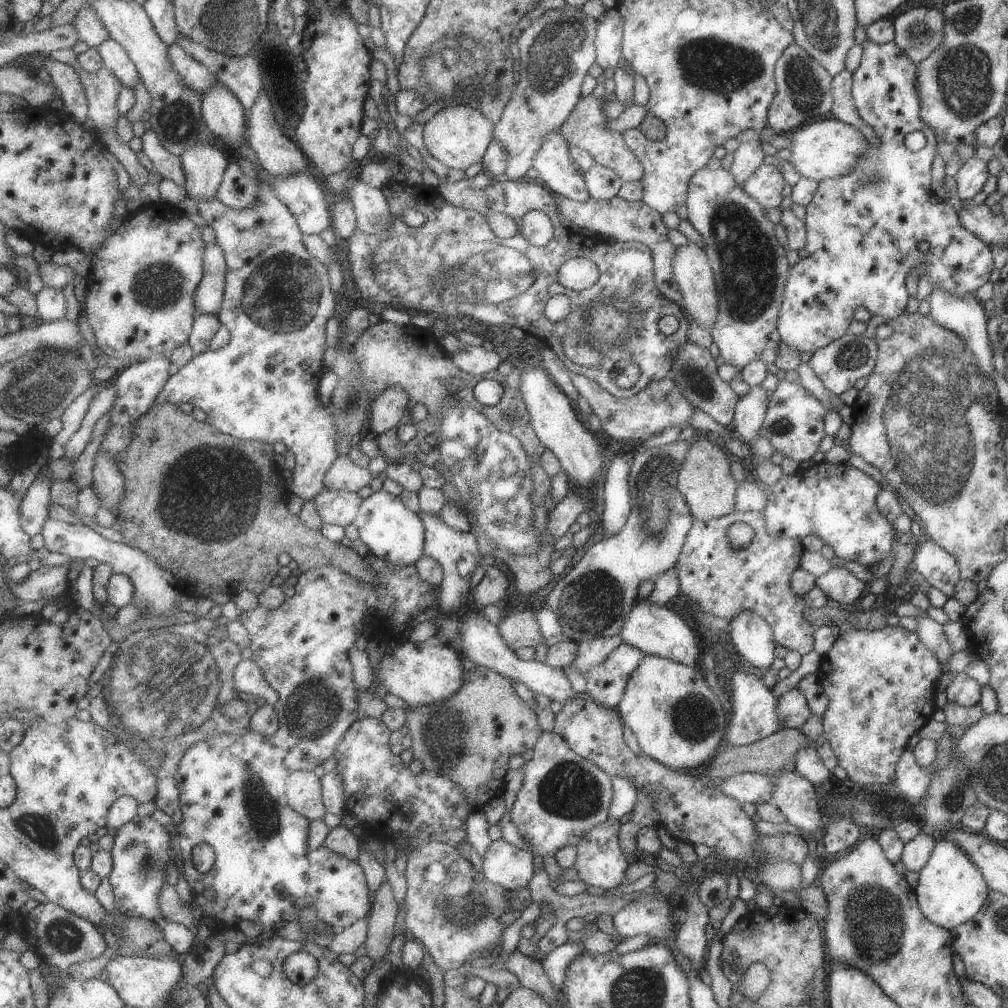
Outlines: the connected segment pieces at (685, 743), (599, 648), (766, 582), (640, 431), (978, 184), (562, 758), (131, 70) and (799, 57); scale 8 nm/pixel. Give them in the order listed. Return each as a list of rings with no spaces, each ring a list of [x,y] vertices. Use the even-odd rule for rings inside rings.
[[[645,654],[644,660],[632,672],[617,707],[623,714],[624,724],[628,724],[636,735],[642,753],[672,770],[699,771],[710,764],[718,748],[725,744],[729,713],[708,687],[704,671],[699,666],[691,667],[661,656]]]
[[[621,635],[608,638],[600,637],[579,643],[578,654],[576,654],[576,668],[586,675],[590,668],[595,667],[596,664],[602,664],[621,643]]]
[[[734,511],[722,518],[703,521],[694,519],[692,528],[688,532],[682,552],[676,563],[676,574],[680,582],[680,590],[685,598],[696,600],[700,610],[709,612],[710,615],[725,618],[730,621],[740,612],[748,610],[756,612],[773,628],[775,641],[790,651],[799,652],[801,655],[808,654],[814,650],[814,632],[816,626],[810,624],[804,618],[806,602],[804,597],[794,594],[790,590],[792,573],[800,568],[801,558],[805,548],[802,540],[791,539],[790,537],[774,537],[768,534],[764,514],[760,511]],[[736,522],[744,522],[754,530],[752,544],[746,548],[732,548],[728,540],[728,528]]]
[[[571,373],[573,384],[579,394],[586,398],[595,416],[598,418],[600,432],[604,432],[620,442],[621,440],[635,440],[643,443],[650,437],[664,431],[670,426],[687,425],[694,414],[695,406],[692,406],[682,390],[674,380],[664,377],[658,381],[652,381],[638,394],[626,398],[614,396],[603,385],[588,377]]]
[[[976,156],[969,158],[955,176],[958,196],[964,202],[972,200],[978,192],[982,192],[988,176],[988,163]]]
[[[545,731],[534,749],[536,756],[532,762],[527,762],[526,784],[520,792],[511,820],[527,842],[529,850],[545,859],[546,856],[556,856],[560,850],[568,846],[577,845],[584,838],[584,834],[588,834],[594,827],[610,818],[614,780],[599,765],[580,756],[568,740],[556,731]]]
[[[112,38],[99,49],[107,68],[116,73],[116,76],[124,82],[126,88],[134,88],[138,83],[143,83],[142,74],[140,74],[136,62],[121,42]]]
[[[798,43],[790,44],[775,66],[776,96],[768,109],[767,126],[788,136],[815,119],[829,116],[833,105],[830,72],[817,63]]]

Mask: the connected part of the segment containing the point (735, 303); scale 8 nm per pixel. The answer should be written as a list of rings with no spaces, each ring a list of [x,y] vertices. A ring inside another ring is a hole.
[[[704,167],[696,172],[688,184],[686,205],[688,220],[704,238],[704,250],[715,276],[718,316],[710,330],[712,338],[725,363],[742,369],[775,341],[778,312],[784,300],[784,288],[791,267],[786,259],[787,248],[776,238],[775,224],[770,221],[767,210],[736,184],[729,169],[719,167],[709,170]]]

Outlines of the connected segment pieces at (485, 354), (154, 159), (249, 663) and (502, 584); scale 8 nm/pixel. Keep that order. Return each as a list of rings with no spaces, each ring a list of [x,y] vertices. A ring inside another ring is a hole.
[[[465,344],[463,349],[455,352],[452,355],[452,360],[458,368],[462,368],[464,372],[482,377],[489,377],[496,373],[504,358],[495,350],[486,350],[483,345],[472,346]]]
[[[151,128],[143,136],[143,151],[142,156],[152,166],[153,171],[160,173],[163,178],[174,180],[178,184],[187,184],[186,171],[183,170],[181,156],[172,154],[165,146],[160,138],[158,132],[154,128]]]
[[[254,659],[243,660],[236,670],[237,688],[240,693],[252,693],[265,698],[268,704],[277,707],[282,700],[278,692],[266,676],[264,669]]]
[[[498,563],[486,567],[486,574],[478,590],[474,591],[474,599],[480,610],[488,604],[499,604],[508,592],[510,578],[504,570],[498,568]]]

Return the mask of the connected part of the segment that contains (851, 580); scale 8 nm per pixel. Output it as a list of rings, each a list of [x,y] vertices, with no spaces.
[[[836,560],[826,574],[817,577],[815,586],[819,586],[824,591],[832,604],[843,608],[850,608],[866,588],[865,582]]]

